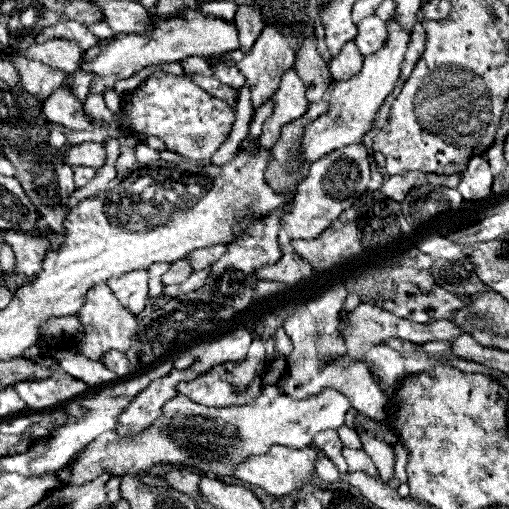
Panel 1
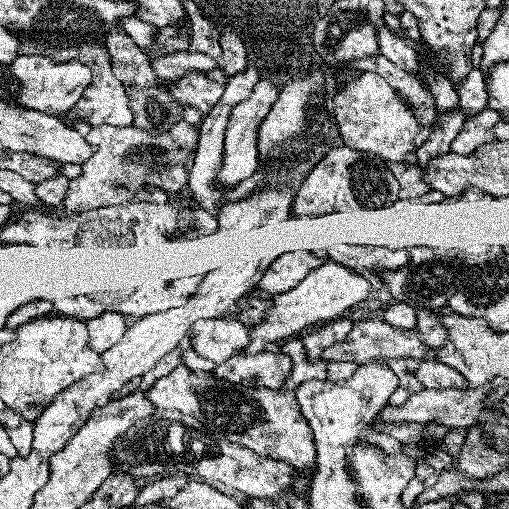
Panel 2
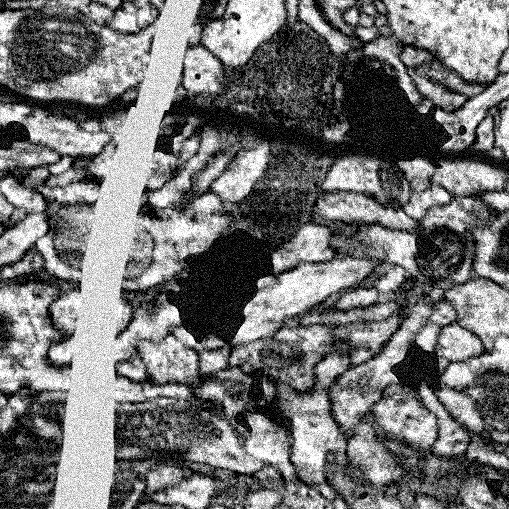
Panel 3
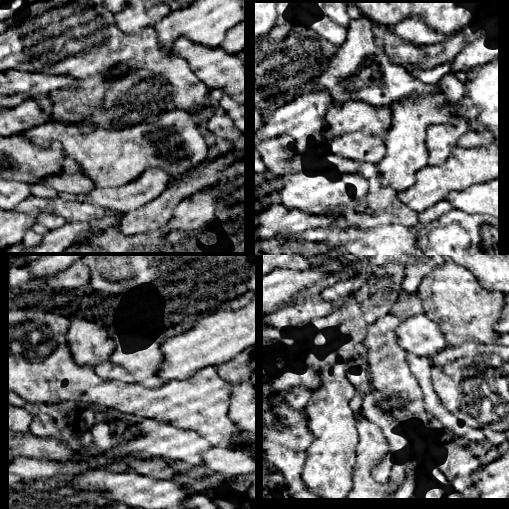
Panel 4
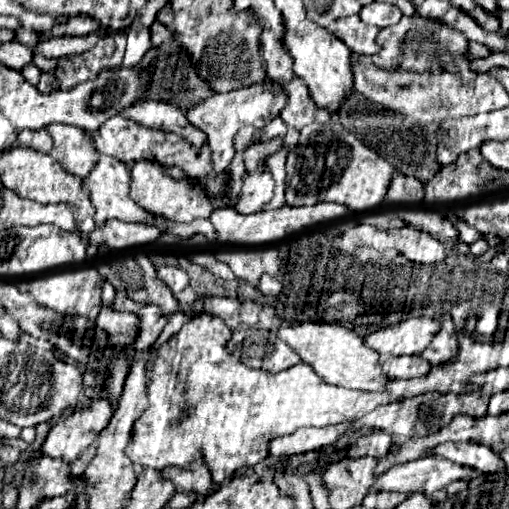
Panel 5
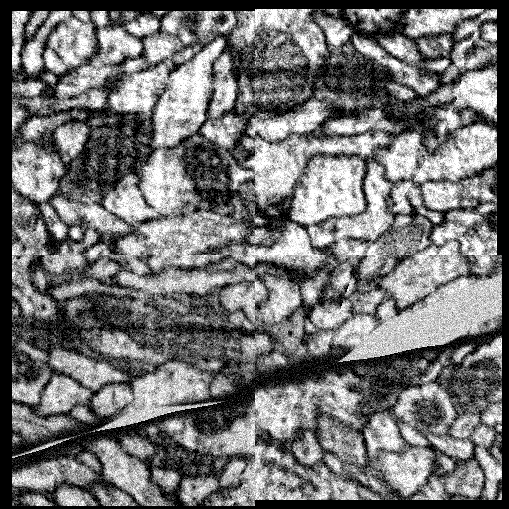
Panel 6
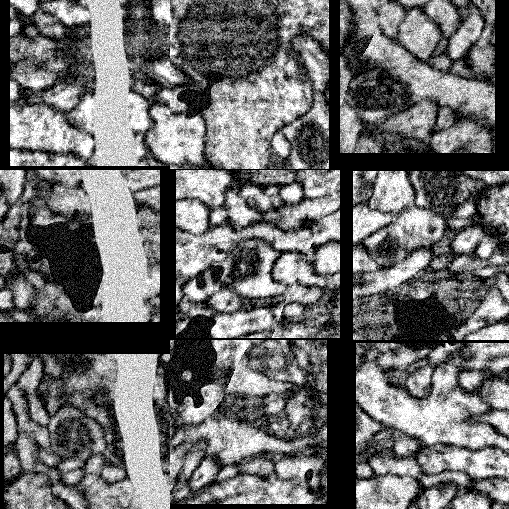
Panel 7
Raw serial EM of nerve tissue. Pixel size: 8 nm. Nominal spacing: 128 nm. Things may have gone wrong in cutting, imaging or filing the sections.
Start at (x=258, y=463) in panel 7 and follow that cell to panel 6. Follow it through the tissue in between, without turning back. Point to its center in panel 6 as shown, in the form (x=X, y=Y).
(x=230, y=476)

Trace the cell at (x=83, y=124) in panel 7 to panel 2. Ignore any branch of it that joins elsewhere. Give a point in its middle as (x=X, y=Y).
(x=480, y=131)

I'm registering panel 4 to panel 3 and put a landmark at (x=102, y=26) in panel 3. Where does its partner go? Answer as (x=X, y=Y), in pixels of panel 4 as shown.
(x=108, y=15)

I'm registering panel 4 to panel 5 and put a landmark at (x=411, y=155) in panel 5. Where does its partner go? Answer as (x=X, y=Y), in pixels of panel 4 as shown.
(x=89, y=133)

